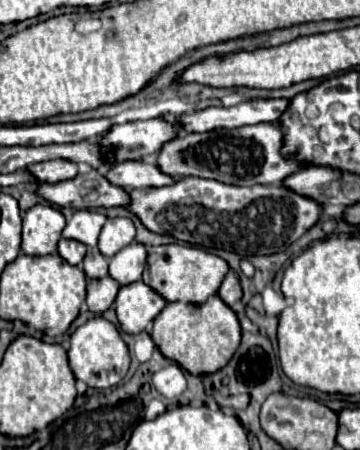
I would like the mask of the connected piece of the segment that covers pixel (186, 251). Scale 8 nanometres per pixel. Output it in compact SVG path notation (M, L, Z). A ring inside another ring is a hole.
M173 243L173 245L159 245L147 249L147 269L143 273L143 281L167 301L205 303L207 297L217 293L227 271L229 271L229 263L219 255L207 253L197 247Z

